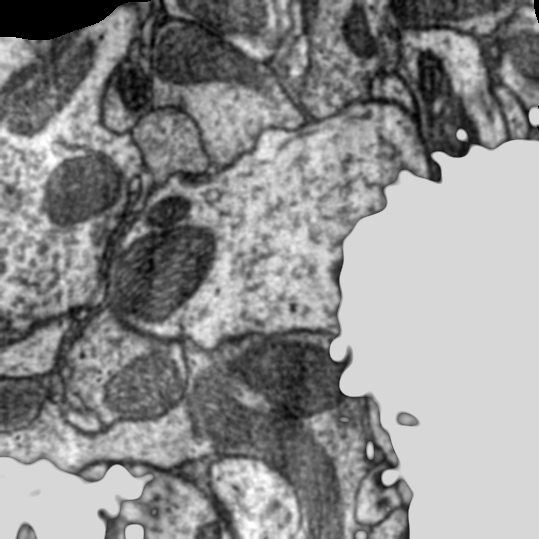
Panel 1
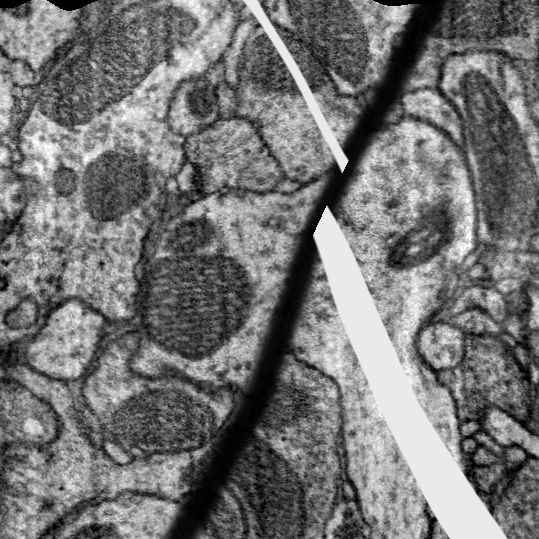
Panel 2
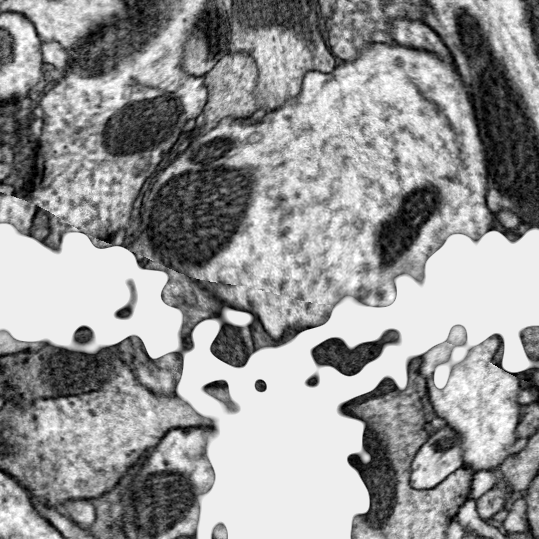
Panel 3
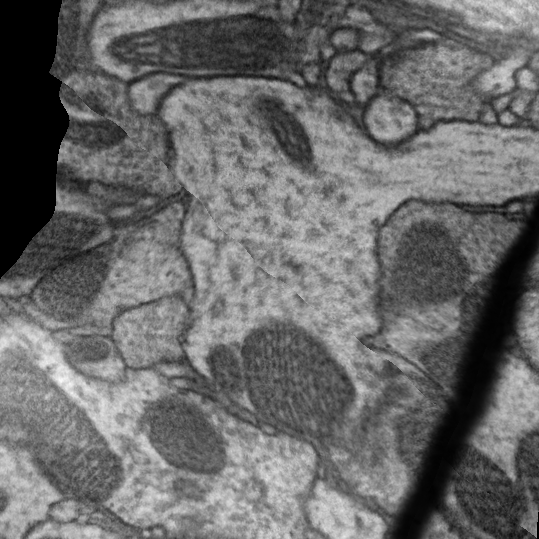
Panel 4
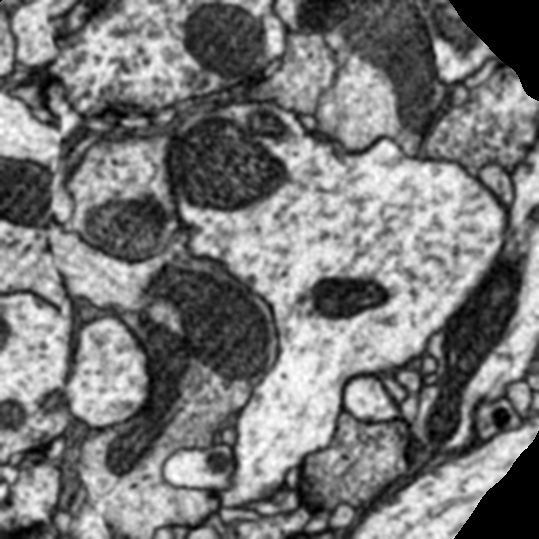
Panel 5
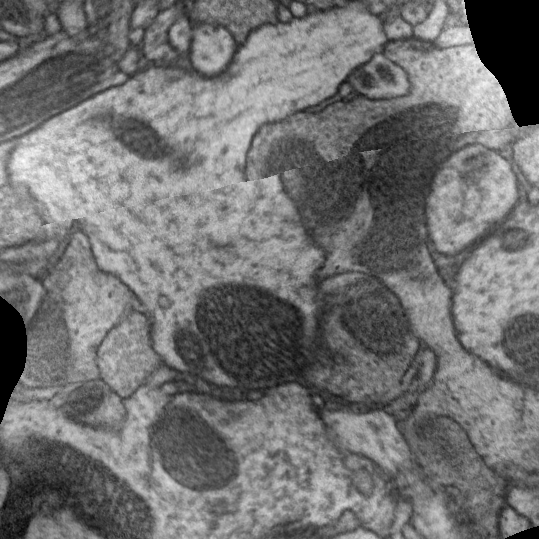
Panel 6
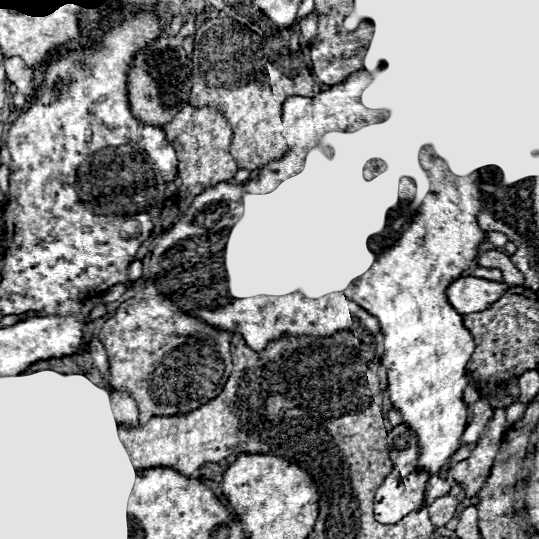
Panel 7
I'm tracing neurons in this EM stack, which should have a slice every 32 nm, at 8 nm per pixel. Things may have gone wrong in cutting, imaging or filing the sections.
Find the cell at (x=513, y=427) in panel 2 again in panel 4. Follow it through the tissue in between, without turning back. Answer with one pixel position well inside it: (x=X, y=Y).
(x=499, y=78)

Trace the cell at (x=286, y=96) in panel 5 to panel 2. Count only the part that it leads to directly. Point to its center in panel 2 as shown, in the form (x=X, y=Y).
(x=228, y=153)

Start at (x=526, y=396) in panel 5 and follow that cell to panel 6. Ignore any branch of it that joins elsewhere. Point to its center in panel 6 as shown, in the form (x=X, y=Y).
(x=72, y=16)

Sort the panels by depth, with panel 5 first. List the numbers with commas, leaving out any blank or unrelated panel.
5, 7, 3, 1, 6, 4, 2

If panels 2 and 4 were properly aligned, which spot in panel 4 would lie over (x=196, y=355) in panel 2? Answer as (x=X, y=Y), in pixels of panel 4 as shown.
(x=350, y=393)

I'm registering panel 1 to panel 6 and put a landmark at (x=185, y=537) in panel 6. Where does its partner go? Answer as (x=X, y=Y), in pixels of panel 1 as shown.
(x=2, y=162)

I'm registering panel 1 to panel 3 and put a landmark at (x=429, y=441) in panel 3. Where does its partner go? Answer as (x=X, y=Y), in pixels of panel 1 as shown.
(x=370, y=473)

